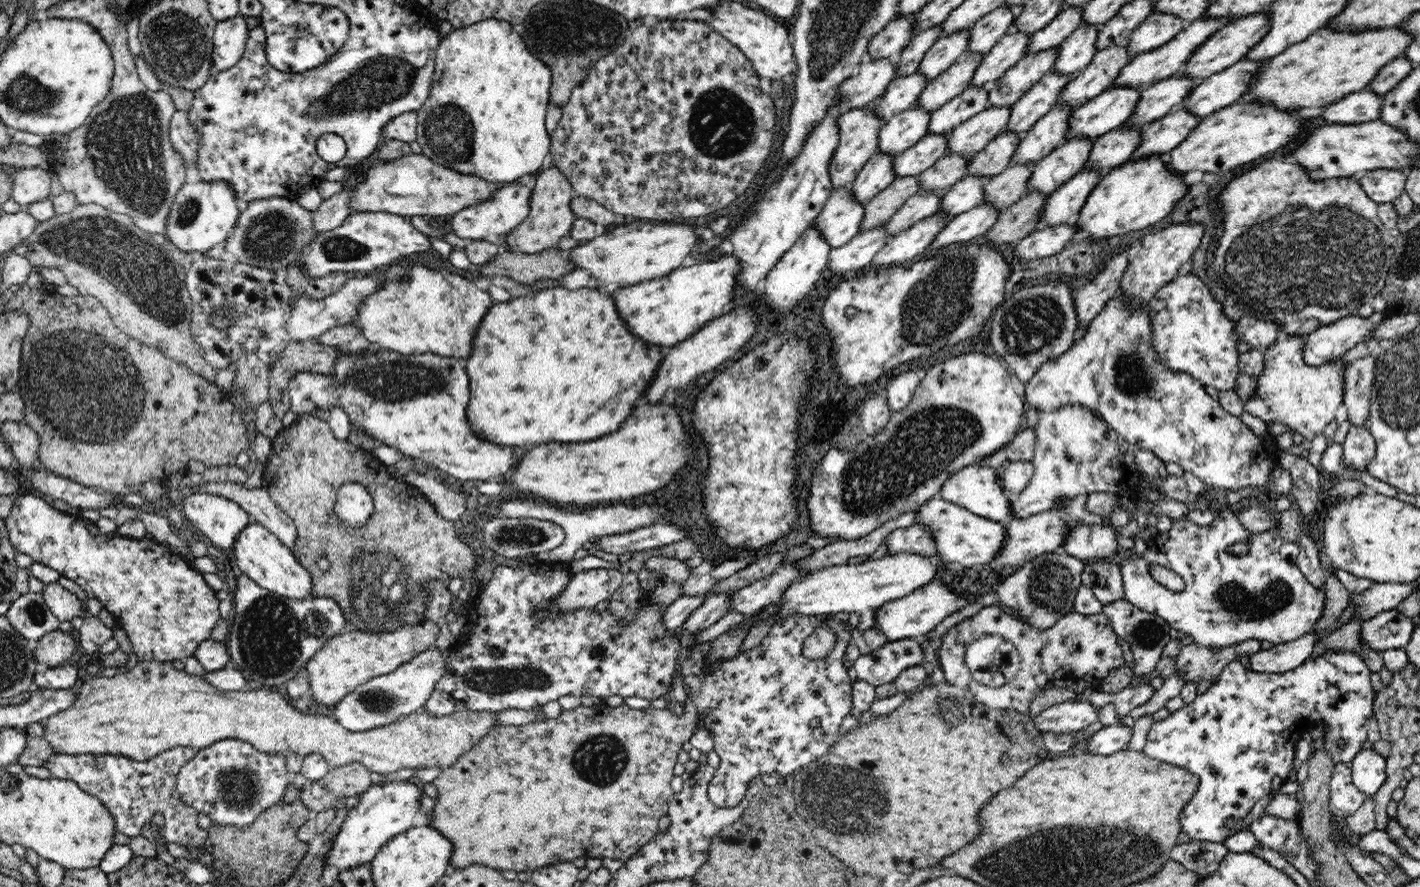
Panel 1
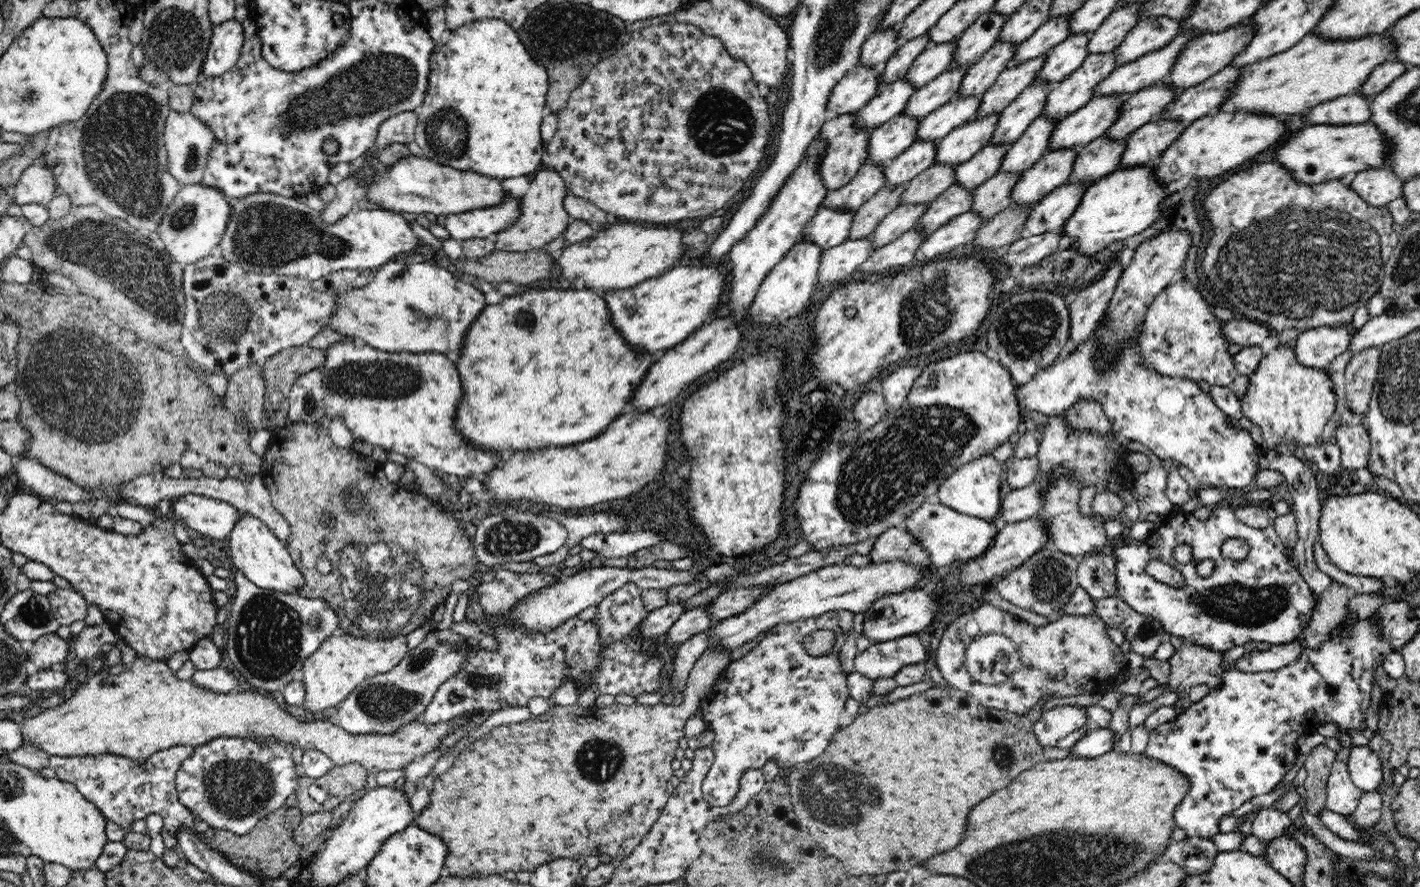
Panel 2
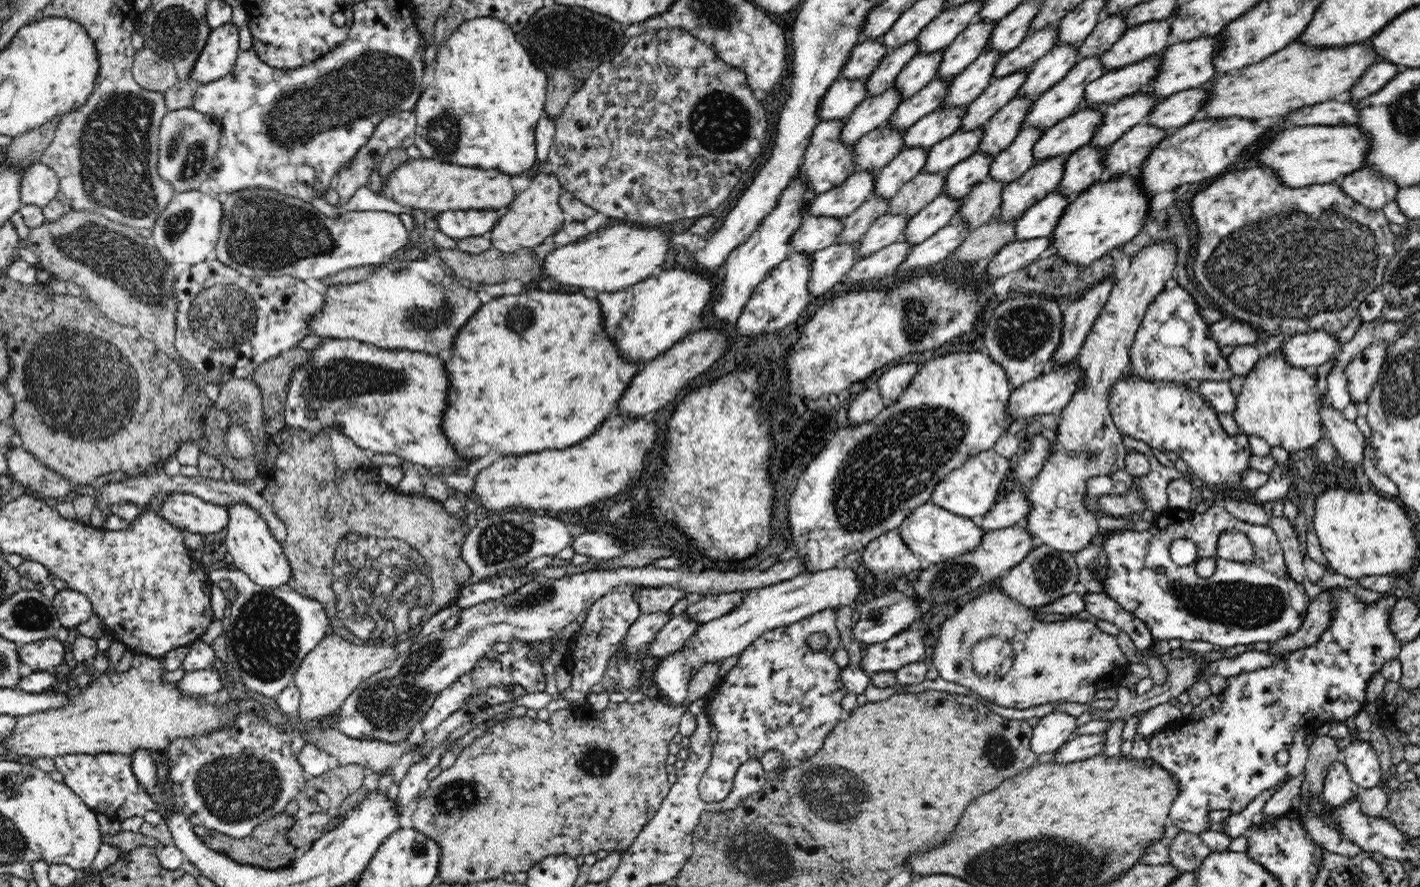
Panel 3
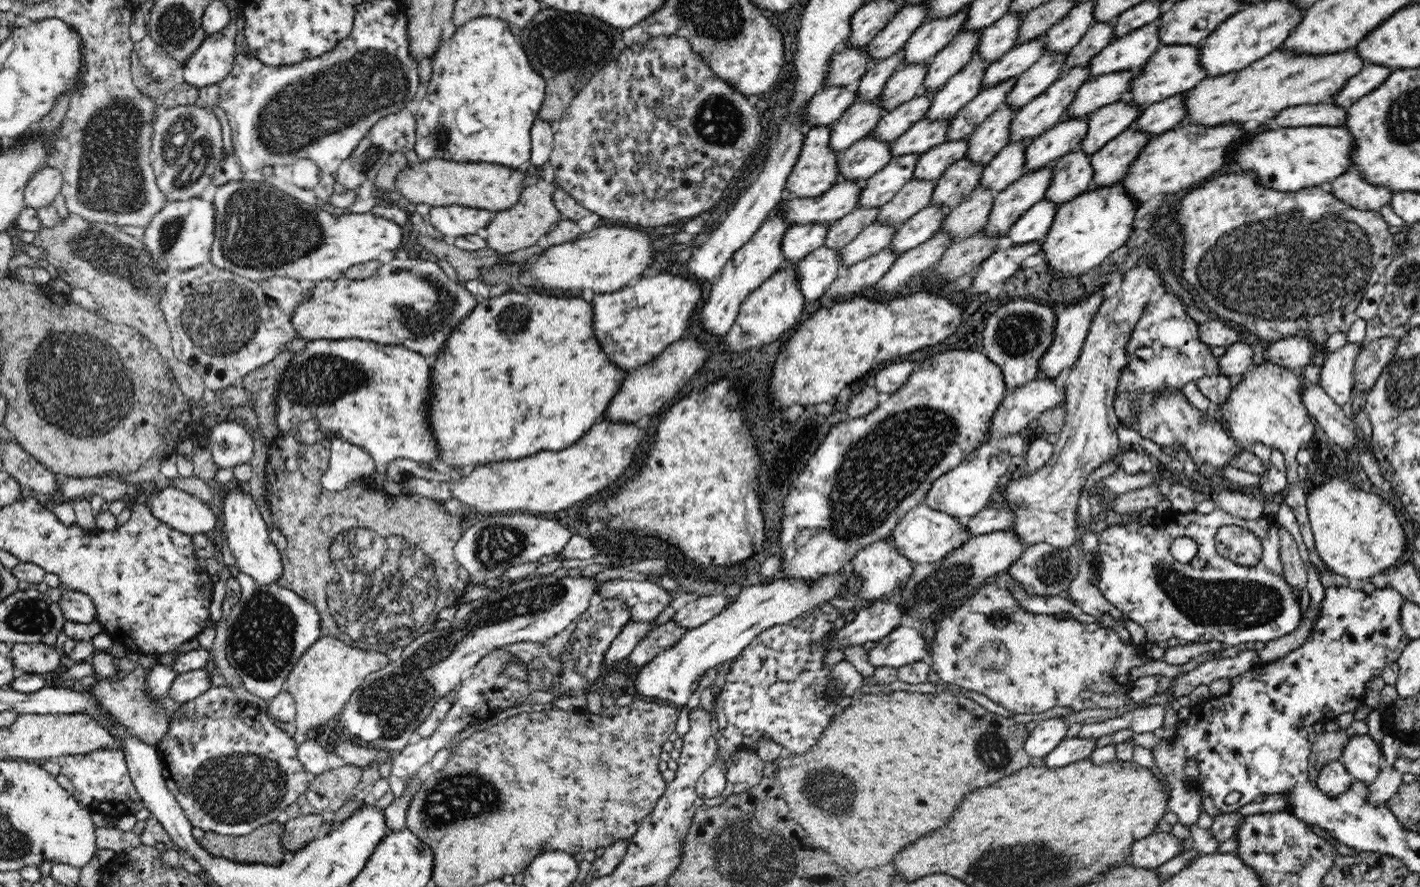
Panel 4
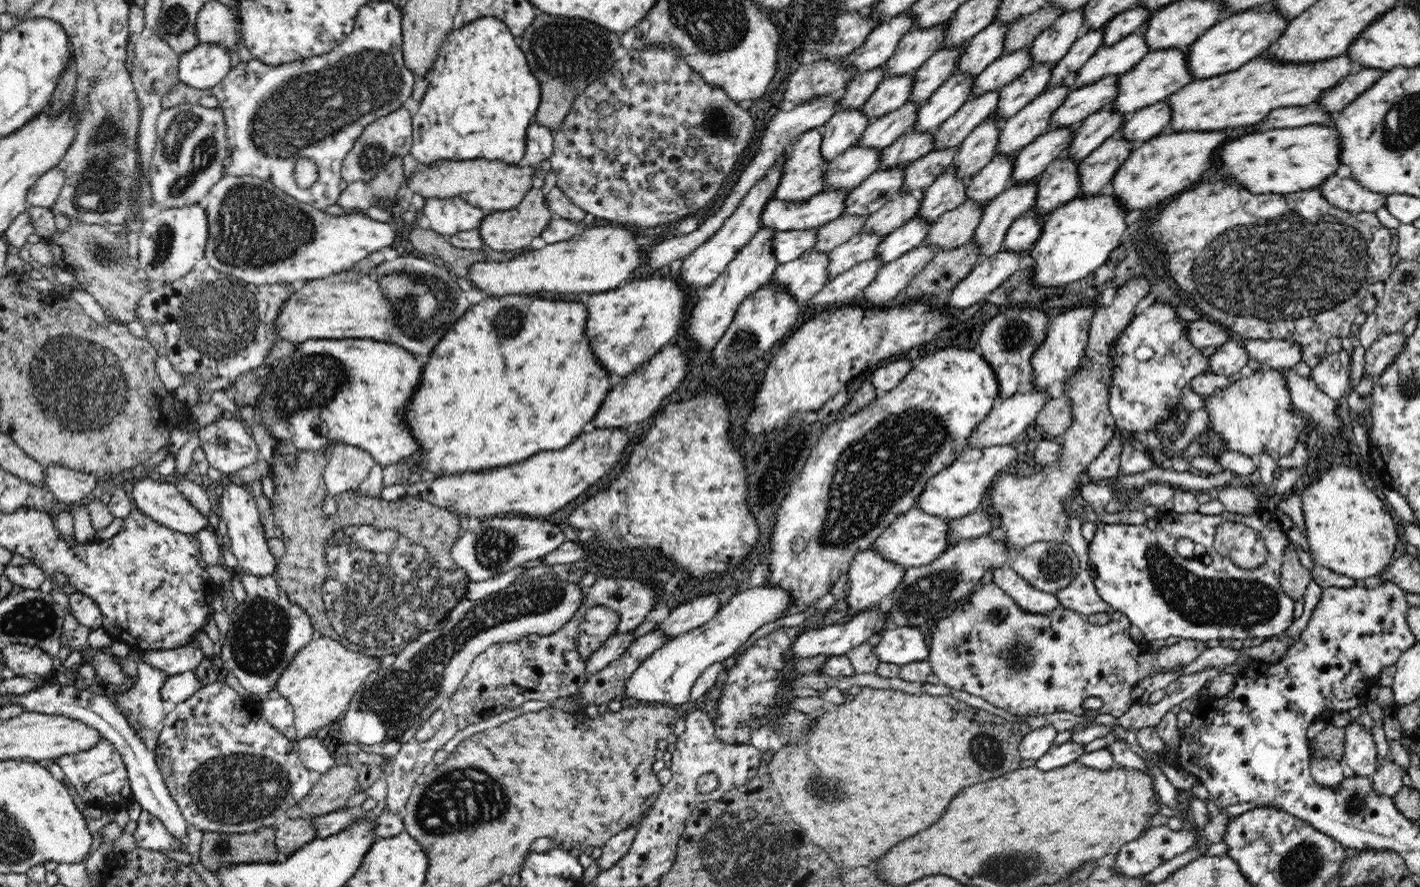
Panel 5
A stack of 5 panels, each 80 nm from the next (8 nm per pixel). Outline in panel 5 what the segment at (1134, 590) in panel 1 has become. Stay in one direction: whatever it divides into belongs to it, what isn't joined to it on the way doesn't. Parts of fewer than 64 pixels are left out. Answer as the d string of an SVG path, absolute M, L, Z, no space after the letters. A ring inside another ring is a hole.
M1259 509L1252 514L1234 514L1225 511L1220 515L1206 515L1198 511L1195 513L1178 514L1176 511L1168 512L1166 516L1156 516L1146 519L1143 524L1118 524L1104 523L1095 520L1093 511L1087 510L1088 514L1095 522L1095 532L1092 540L1087 543L1087 569L1090 577L1094 579L1094 587L1098 591L1100 598L1108 603L1115 611L1123 612L1131 625L1138 627L1146 639L1158 640L1158 638L1170 638L1178 636L1182 639L1190 640L1246 640L1249 642L1254 636L1268 639L1276 636L1279 632L1284 632L1292 622L1294 622L1294 599L1290 598L1282 585L1280 585L1281 565L1284 562L1284 553L1292 547L1296 552L1300 564L1310 572L1311 580L1319 587L1340 587L1348 588L1355 586L1355 580L1343 574L1336 574L1312 561L1308 552L1301 547L1295 547L1287 537L1287 530L1284 528L1280 518L1275 512L1266 509ZM1232 521L1253 526L1264 537L1268 549L1268 562L1262 568L1253 571L1245 571L1235 566L1230 560L1222 557L1215 550L1213 538L1218 528L1223 522ZM1188 538L1194 541L1198 547L1198 552L1191 558L1182 558L1176 550L1178 540Z

